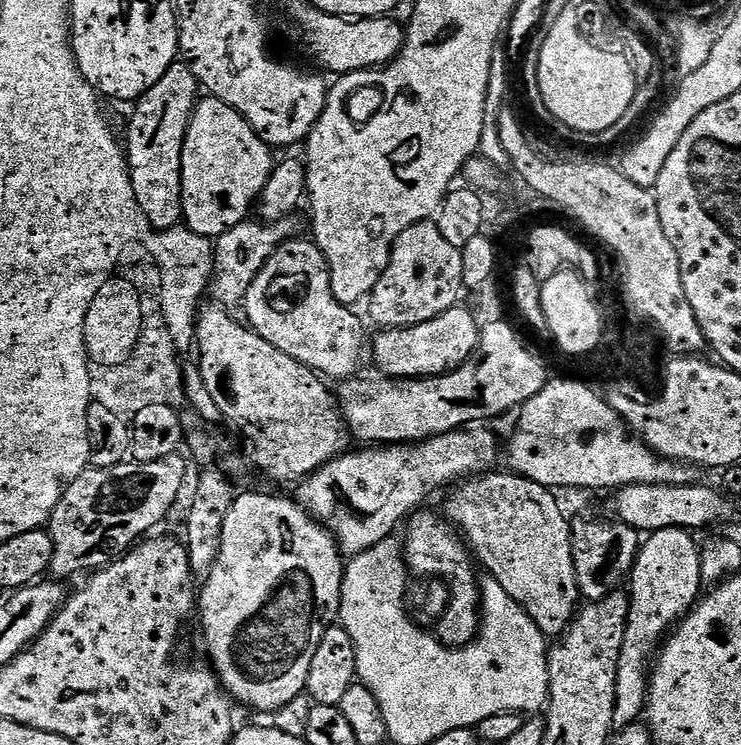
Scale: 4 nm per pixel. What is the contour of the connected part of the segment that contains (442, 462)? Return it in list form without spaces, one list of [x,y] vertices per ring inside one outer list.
[[[465,426],[454,432],[410,444],[368,446],[363,449],[365,452],[349,450],[343,456],[335,456],[329,464],[324,464],[305,480],[299,481],[295,485],[294,499],[332,533],[345,557],[357,556],[378,542],[389,539],[395,533],[392,531],[404,519],[407,521],[423,505],[420,503],[443,484],[452,486],[465,478],[491,473],[497,467],[496,455],[499,452],[501,455],[502,448],[496,445],[496,436],[488,428],[491,427]]]

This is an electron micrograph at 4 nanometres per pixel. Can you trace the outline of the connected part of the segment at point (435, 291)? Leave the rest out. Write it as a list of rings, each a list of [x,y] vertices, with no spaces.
[[[423,220],[398,234],[398,238],[392,247],[390,262],[378,278],[378,286],[374,286],[372,295],[366,301],[368,312],[372,320],[381,329],[385,328],[409,328],[411,324],[430,322],[430,318],[438,318],[446,310],[457,307],[461,303],[460,292],[465,291],[462,278],[462,254],[460,249],[450,246],[446,238],[442,238],[442,230],[432,220]]]

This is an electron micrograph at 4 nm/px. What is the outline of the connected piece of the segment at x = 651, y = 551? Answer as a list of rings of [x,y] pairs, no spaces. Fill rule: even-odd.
[[[667,528],[651,533],[640,545],[640,553],[636,556],[636,564],[632,567],[630,583],[626,588],[629,595],[628,621],[626,622],[626,634],[622,642],[622,654],[618,658],[616,705],[614,706],[614,718],[612,719],[613,725],[617,729],[637,723],[645,715],[648,706],[650,669],[654,663],[654,657],[672,629],[696,607],[701,599],[701,545],[692,536],[695,535],[686,528]]]

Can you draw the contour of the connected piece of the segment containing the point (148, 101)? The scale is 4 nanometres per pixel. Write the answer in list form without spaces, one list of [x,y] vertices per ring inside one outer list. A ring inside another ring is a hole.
[[[177,62],[150,86],[150,90],[145,96],[141,96],[135,101],[132,112],[132,121],[128,124],[128,144],[126,140],[126,159],[128,161],[128,173],[134,186],[134,198],[138,200],[138,205],[142,206],[142,211],[146,218],[156,229],[172,228],[179,225],[184,218],[184,207],[182,206],[182,146],[186,138],[188,123],[192,117],[193,110],[196,109],[196,101],[201,95],[202,89],[196,83],[196,75],[188,69],[188,65]]]

